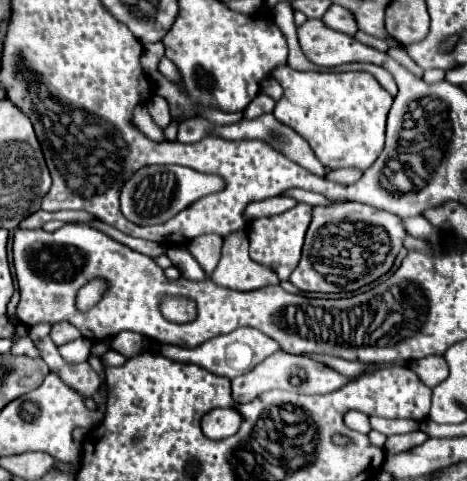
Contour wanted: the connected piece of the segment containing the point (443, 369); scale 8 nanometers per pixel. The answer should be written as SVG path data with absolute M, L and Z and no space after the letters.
M427 356L423 360L413 361L413 367L412 362L409 366L429 388L437 386L449 376L449 366L445 356Z

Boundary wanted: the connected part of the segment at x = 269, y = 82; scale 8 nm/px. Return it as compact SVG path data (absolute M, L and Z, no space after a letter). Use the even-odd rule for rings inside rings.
M269 76L265 82L263 82L263 88L261 88L263 94L271 96L273 100L279 100L283 96L283 88L277 84L277 80L273 76Z

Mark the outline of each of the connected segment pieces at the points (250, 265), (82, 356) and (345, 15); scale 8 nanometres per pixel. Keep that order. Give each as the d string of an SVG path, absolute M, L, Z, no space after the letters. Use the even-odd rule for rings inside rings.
M238 230L224 238L221 260L211 274L217 286L229 290L257 290L269 284L279 284L279 278L269 268L255 264L249 258L249 240L246 230Z
M77 338L73 342L59 346L59 354L63 356L65 362L85 362L89 358L89 348L91 342L87 338Z
M332 4L327 12L325 12L323 22L325 22L329 28L339 30L339 32L349 34L349 36L353 36L353 34L357 32L357 24L355 24L353 14L337 4Z

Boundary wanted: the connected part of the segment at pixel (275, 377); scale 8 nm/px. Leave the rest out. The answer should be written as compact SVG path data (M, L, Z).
M283 350L271 354L267 360L263 360L261 364L257 364L251 372L243 374L243 376L237 376L231 380L232 397L235 402L251 402L253 398L257 398L259 394L267 392L267 390L273 390L273 388L279 388L279 390L289 390L289 392L297 392L297 394L329 394L329 392L335 392L339 388L343 388L343 384L349 384L365 374L373 374L377 370L383 370L383 368L391 368L391 366L397 366L393 362L387 362L387 364L375 364L375 366L369 366L365 372L361 372L359 376L345 376L345 374L339 374L335 372L333 368L325 366L323 362L317 362L313 358L307 358L307 356L295 356L295 354L287 354Z

